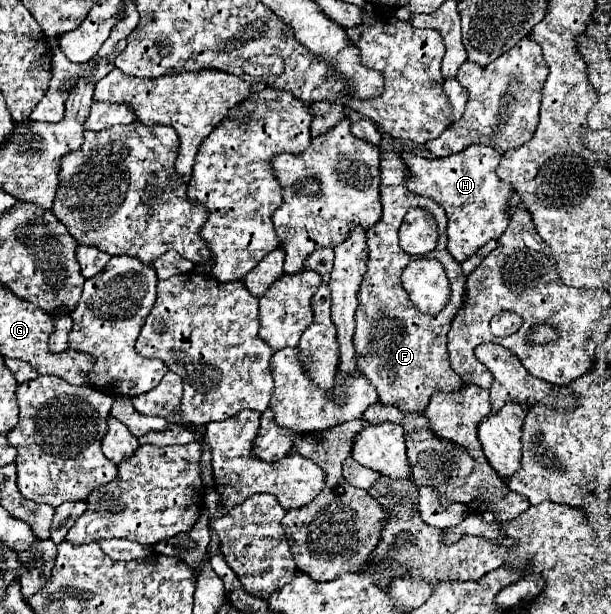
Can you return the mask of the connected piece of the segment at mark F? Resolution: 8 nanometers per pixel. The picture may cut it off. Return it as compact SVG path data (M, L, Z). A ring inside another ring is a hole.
M388 151L388 153L382 153L380 159L382 159L380 163L382 217L378 223L374 223L366 231L366 243L368 243L370 253L368 253L368 269L364 273L364 279L358 291L354 351L356 351L358 371L362 371L368 377L368 381L376 387L380 403L396 405L396 407L402 407L404 411L418 411L428 405L436 389L452 391L452 389L458 389L462 383L460 375L450 367L446 335L450 331L450 323L454 315L462 307L466 277L464 277L460 263L446 249L446 213L442 211L442 207L434 203L432 199L418 197L406 189L404 185L406 167L398 153ZM410 207L426 209L438 225L438 245L434 251L426 253L424 257L430 257L442 263L450 279L452 297L450 297L448 307L436 315L426 315L418 311L400 283L402 269L408 265L412 257L400 249L398 229Z

